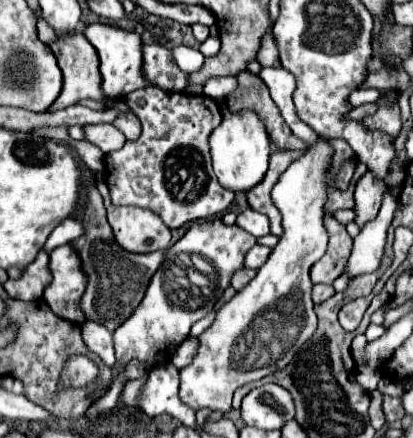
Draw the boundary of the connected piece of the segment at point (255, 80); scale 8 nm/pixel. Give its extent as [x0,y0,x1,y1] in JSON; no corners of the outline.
[228,71,306,149]

